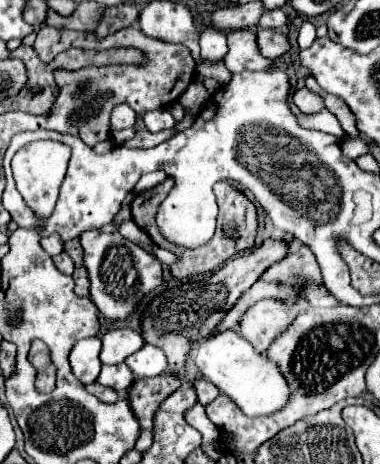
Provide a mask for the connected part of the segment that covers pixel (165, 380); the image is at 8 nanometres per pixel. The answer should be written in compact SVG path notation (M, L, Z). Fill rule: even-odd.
M166 372L156 378L138 378L134 386L128 390L128 400L132 402L132 408L136 410L136 416L140 418L140 426L152 432L154 426L154 414L162 400L166 400L178 386L182 378L176 378L174 374Z

